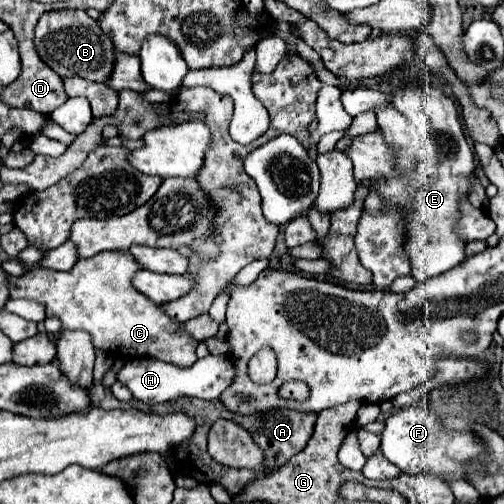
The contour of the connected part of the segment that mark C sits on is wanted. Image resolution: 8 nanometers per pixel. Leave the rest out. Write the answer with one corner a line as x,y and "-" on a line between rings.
100,252
98,256
78,260
76,266
68,272
58,272
42,266
30,266
30,270
20,276
20,278
8,278
10,280
10,294
12,298
28,298
28,300
38,300
40,304
46,306
46,316
58,316
62,322
62,328
68,330
86,330
92,334
94,346
104,352
112,354
122,354
126,358
156,358
156,360
166,360
178,366
190,366
194,364
196,358
196,346
198,340
194,340
182,326
180,322
174,322
162,312
162,306
152,302
148,296
138,292
132,284
134,272
142,270
138,262
134,262
134,256
126,252

